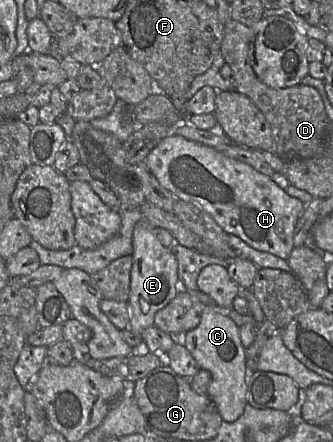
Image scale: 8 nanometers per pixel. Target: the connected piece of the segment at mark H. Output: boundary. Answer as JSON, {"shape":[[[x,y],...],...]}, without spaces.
{"shape":[[[174,133],[162,139],[150,151],[145,163],[151,174],[176,199],[201,207],[226,233],[239,237],[256,250],[269,252],[285,260],[289,258],[294,248],[295,227],[306,205],[288,195],[271,177],[258,172],[246,163],[229,158],[219,149],[188,140]]]}

